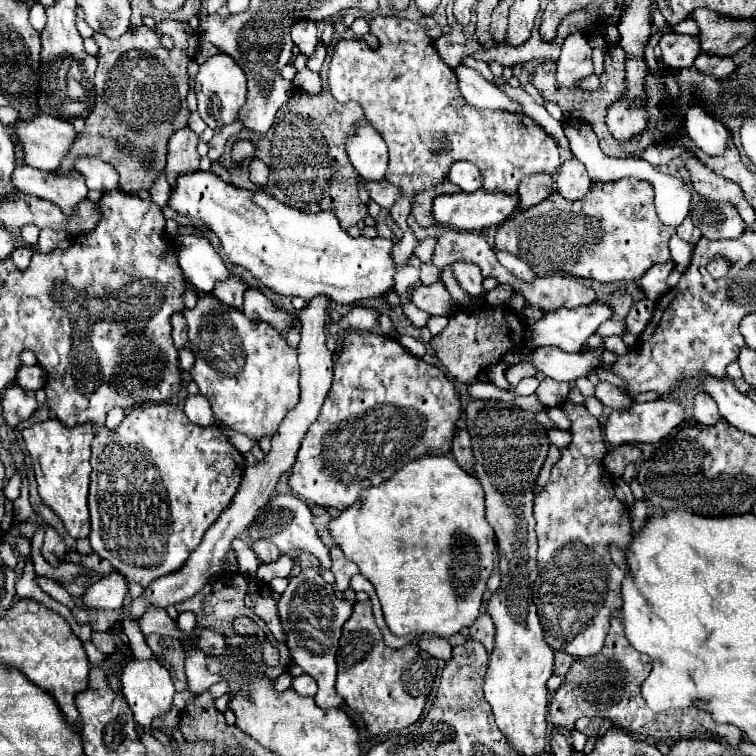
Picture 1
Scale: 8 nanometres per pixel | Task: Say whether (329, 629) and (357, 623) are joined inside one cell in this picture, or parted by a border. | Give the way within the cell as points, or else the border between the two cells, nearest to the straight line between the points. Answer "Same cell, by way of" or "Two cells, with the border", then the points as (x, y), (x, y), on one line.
Two cells, with the border (337, 655), (343, 625), (347, 622), (347, 619), (349, 619), (349, 617), (351, 617), (352, 615), (353, 604)

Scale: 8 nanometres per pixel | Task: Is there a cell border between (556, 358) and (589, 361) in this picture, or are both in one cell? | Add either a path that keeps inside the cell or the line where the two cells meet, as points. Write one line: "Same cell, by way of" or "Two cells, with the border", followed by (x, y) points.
Same cell, by way of (573, 363)

